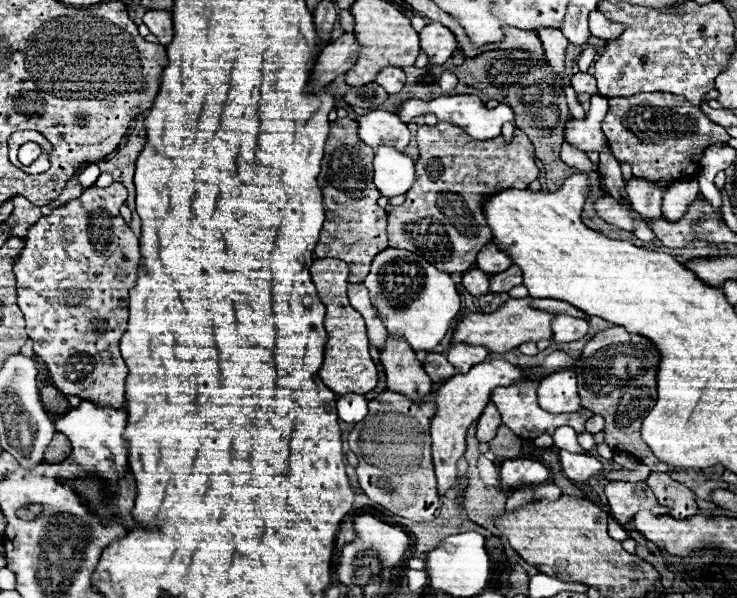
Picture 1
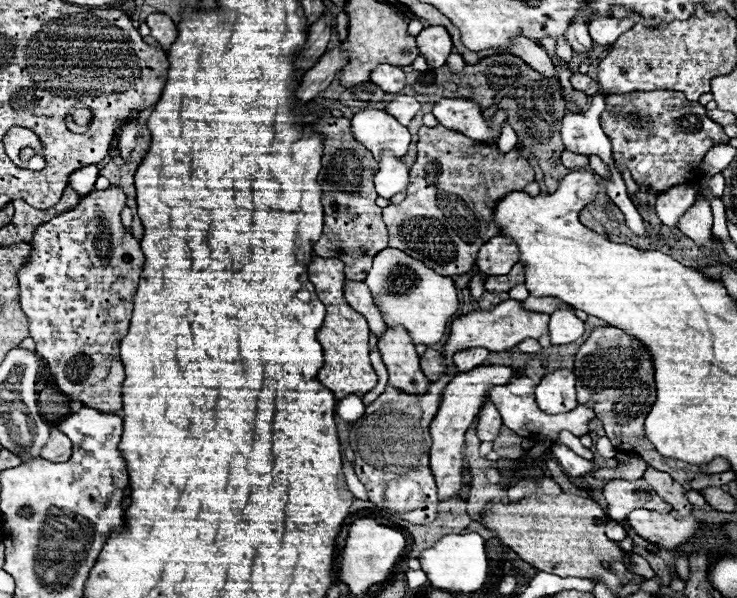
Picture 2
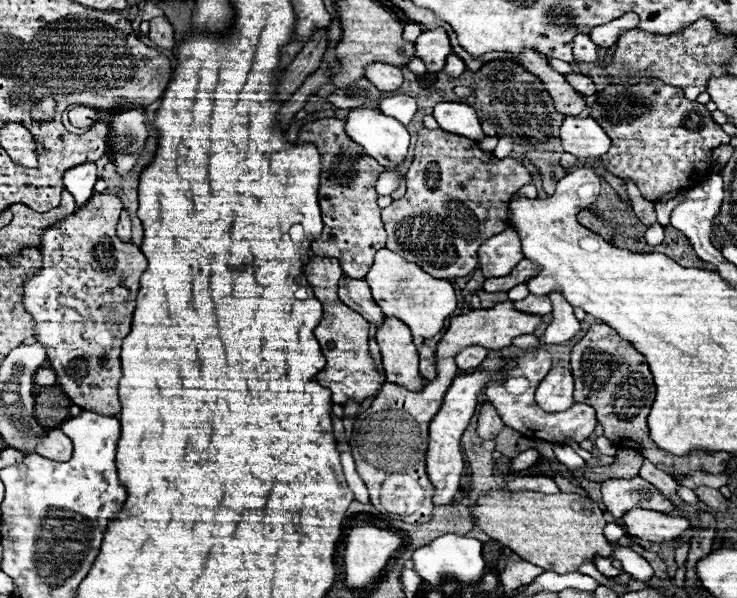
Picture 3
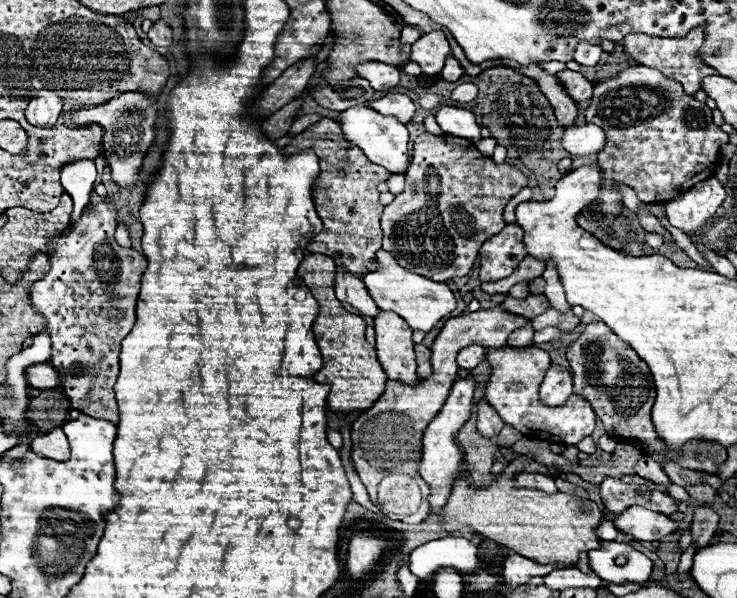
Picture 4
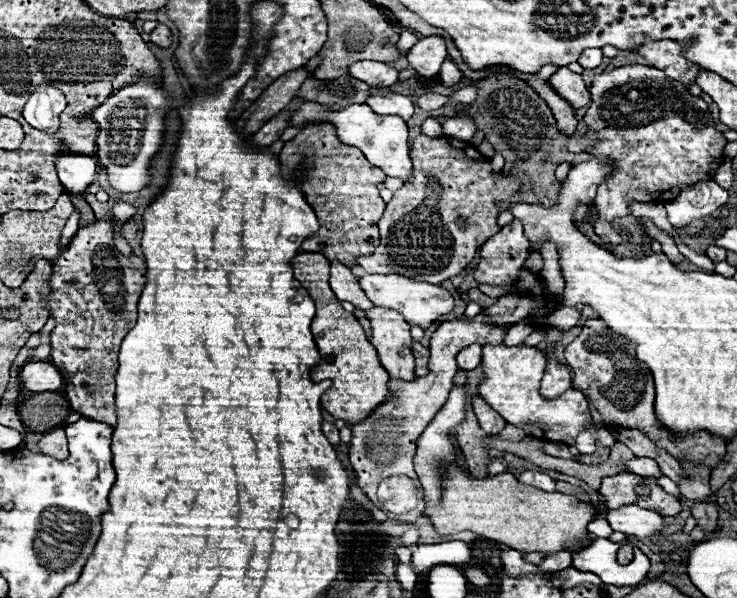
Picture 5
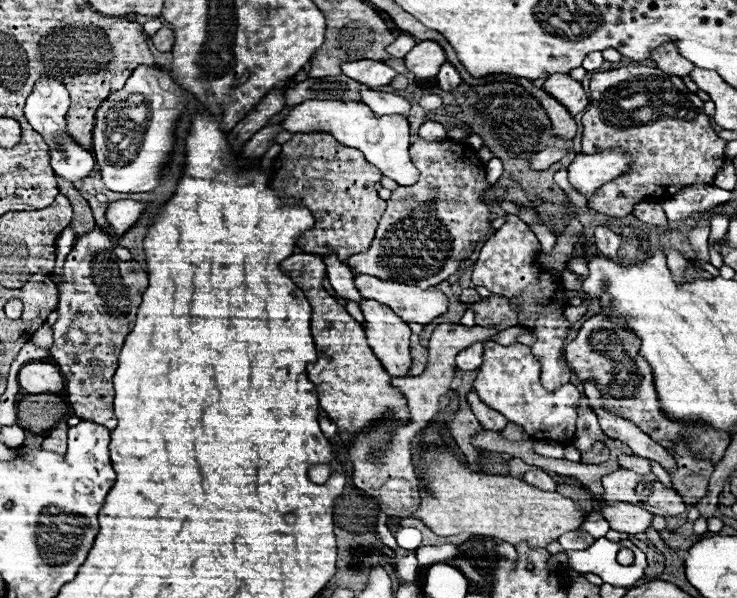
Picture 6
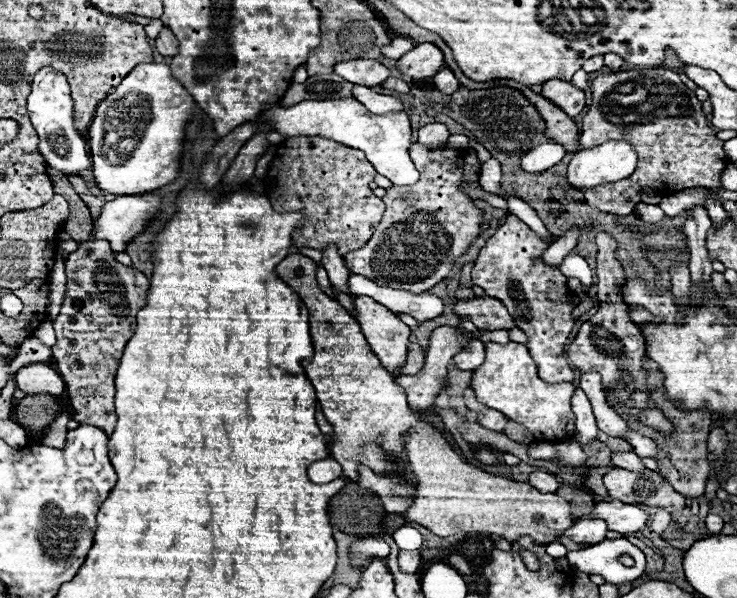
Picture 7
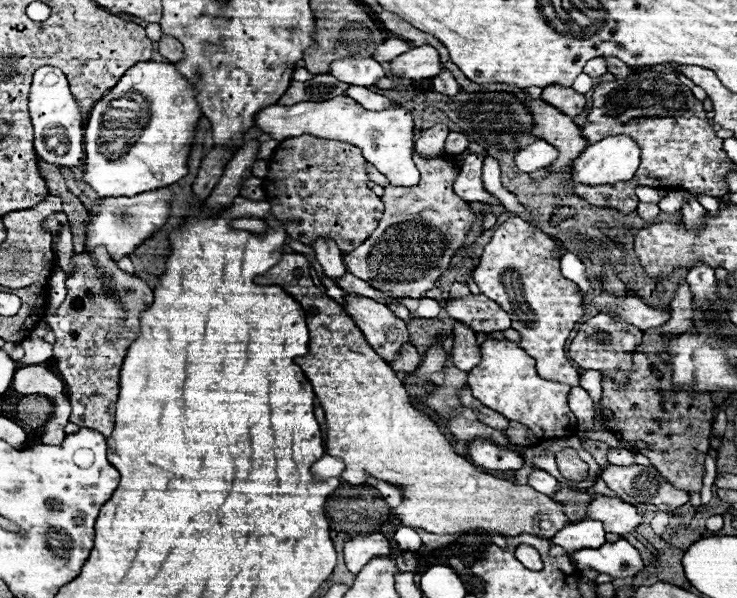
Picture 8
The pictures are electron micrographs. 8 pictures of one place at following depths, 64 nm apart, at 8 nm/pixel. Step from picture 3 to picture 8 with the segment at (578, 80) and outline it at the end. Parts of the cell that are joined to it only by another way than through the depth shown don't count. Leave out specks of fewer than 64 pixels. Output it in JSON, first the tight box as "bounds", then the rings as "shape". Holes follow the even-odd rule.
{"bounds":[542,84,584,116],"shape":[[[550,84],[542,90],[542,100],[552,104],[554,108],[562,110],[568,116],[578,116],[584,110],[584,94],[578,94],[572,88],[560,86],[560,84]]]}

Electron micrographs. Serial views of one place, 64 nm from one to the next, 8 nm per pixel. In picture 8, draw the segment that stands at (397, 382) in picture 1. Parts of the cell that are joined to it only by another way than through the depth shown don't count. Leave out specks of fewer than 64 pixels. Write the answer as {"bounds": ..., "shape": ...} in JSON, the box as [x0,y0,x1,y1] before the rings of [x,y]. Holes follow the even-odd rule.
{"bounds":[344,294,408,362],"shape":[[[346,294],[344,308],[382,360],[394,362],[400,358],[400,350],[408,342],[408,330],[388,306],[376,304],[366,296]]]}

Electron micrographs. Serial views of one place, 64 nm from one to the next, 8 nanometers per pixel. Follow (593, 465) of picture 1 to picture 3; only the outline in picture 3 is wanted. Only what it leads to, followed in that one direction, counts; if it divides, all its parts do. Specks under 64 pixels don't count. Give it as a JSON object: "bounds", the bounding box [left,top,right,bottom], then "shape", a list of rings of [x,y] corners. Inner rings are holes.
{"bounds":[554,444,586,470],"shape":[[[556,444],[556,446],[554,446],[554,454],[556,454],[556,458],[558,458],[568,470],[582,470],[582,468],[586,468],[586,462],[584,462],[570,446]]]}

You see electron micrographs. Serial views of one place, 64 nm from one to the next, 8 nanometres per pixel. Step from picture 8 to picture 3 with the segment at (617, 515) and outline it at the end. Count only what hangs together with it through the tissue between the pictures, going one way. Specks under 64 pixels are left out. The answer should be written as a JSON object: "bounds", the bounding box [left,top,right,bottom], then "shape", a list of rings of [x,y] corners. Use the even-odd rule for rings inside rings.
{"bounds":[618,508,690,544],"shape":[[[644,508],[628,510],[618,520],[618,524],[622,524],[630,536],[642,538],[646,542],[658,542],[658,544],[674,542],[690,528],[688,518],[668,516],[668,514],[644,510]]]}

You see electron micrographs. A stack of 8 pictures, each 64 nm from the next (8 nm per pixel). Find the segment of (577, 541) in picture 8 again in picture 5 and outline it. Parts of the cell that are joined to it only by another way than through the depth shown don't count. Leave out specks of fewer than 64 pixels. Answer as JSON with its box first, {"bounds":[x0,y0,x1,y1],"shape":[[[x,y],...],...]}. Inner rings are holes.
{"bounds":[588,518,612,538],"shape":[[[598,518],[598,520],[594,520],[594,522],[590,522],[590,524],[588,524],[588,532],[590,532],[590,534],[594,534],[596,538],[610,538],[612,528],[610,528],[608,520]]]}

